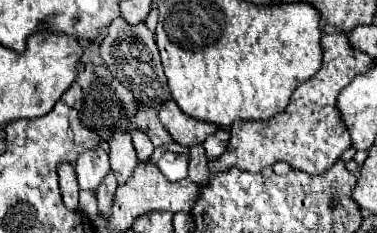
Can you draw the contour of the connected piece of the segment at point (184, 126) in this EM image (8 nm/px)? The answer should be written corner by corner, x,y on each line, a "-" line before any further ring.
168,100
160,108
160,122
168,128
168,132
172,134
172,138
180,146
196,146
196,144
202,144
208,136
212,136
218,130
216,124
202,122
202,120
196,120
196,118
186,116
178,108
178,104
174,100

